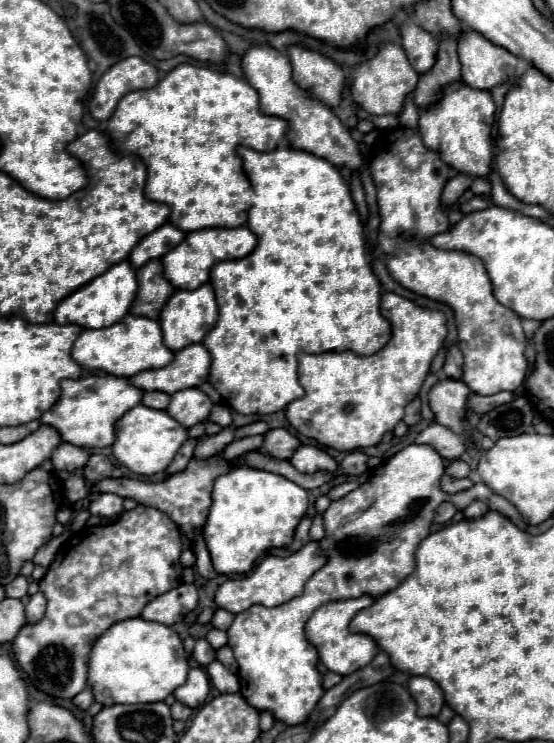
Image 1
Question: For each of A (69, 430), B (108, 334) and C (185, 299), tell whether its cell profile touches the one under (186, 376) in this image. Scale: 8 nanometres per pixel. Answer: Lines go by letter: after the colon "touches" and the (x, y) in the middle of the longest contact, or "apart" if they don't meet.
A: touches (134, 385)
B: touches (153, 368)
C: touches (188, 345)

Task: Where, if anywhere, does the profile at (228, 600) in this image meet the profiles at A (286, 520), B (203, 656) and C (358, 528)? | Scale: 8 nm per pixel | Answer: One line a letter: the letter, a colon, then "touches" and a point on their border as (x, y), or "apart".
A: touches (256, 563)
B: apart
C: touches (294, 597)

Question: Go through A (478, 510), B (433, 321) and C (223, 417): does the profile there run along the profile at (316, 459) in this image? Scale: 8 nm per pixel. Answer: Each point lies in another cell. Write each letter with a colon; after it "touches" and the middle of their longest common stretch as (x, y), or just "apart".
A: apart
B: touches (326, 449)
C: apart

